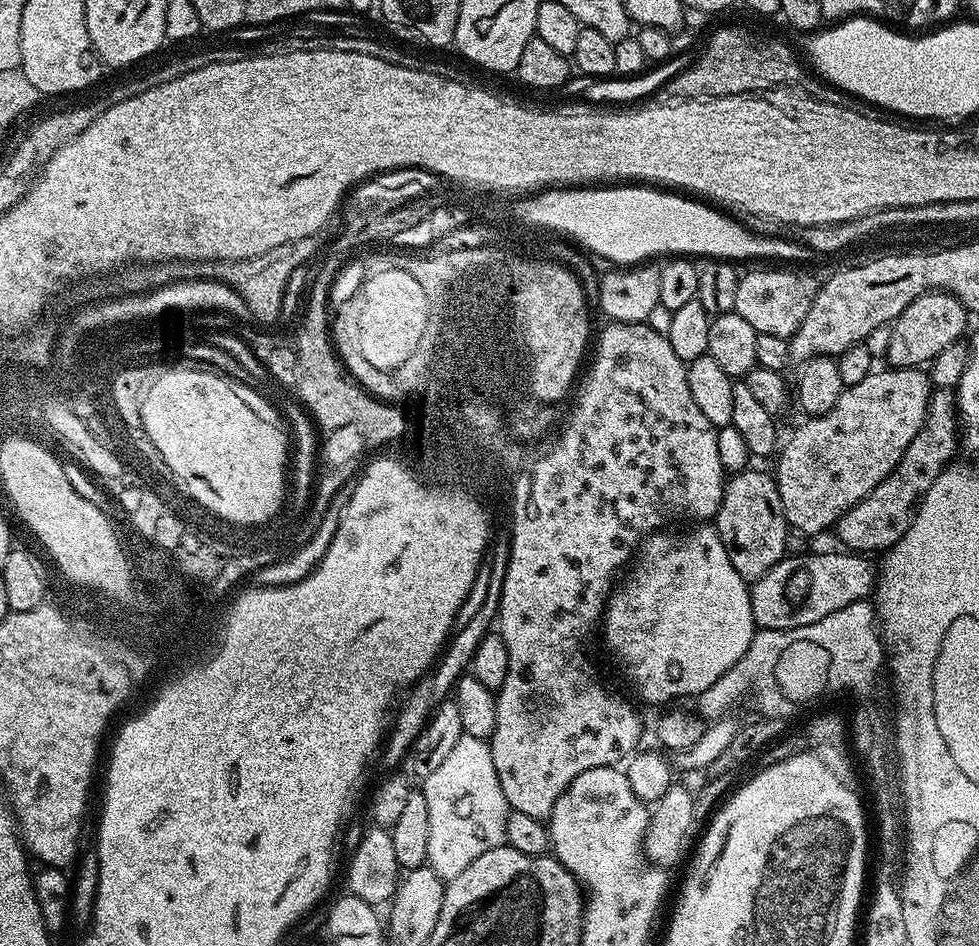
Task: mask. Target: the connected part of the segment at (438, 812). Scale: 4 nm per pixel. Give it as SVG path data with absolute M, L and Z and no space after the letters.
M463 736L458 738L454 750L434 769L434 774L423 777L422 791L426 798L426 807L430 810L430 850L427 867L434 870L441 880L447 882L458 878L474 858L482 858L486 850L494 850L505 843L506 818L510 811L502 786L498 782L498 770L494 770L492 746L482 738Z

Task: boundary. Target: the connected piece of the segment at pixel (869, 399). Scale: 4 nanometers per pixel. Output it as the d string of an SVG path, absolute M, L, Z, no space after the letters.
M888 366L885 369L885 372L873 370L866 378L862 378L862 382L847 385L838 402L834 402L826 414L801 419L801 424L789 434L788 441L785 444L783 441L775 457L774 479L789 529L796 531L797 528L808 536L816 536L827 528L829 531L846 510L862 502L862 498L866 498L870 490L878 486L878 482L892 473L902 454L906 454L906 446L914 442L914 434L922 430L926 406L934 391L929 373L923 367Z

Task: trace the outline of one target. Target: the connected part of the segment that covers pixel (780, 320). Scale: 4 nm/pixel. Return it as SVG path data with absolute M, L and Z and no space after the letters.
M783 267L760 268L757 272L744 272L738 282L738 298L734 298L734 310L756 333L778 334L790 338L802 326L802 318L810 314L810 306L816 297L817 285L811 284L796 272L783 272Z

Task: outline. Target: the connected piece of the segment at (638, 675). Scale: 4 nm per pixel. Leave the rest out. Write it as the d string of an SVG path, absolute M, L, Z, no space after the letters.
M692 526L689 532L684 532L679 536L672 530L661 530L653 532L647 540L639 545L638 551L627 569L628 577L625 578L624 584L617 583L611 596L608 597L608 607L605 608L602 617L602 632L604 628L604 640L608 643L608 648L614 655L620 659L620 664L624 667L624 672L628 675L630 683L636 687L637 701L645 700L648 704L668 704L671 700L676 700L679 696L699 697L701 692L705 692L730 666L734 666L746 654L750 642L756 637L757 626L754 622L752 613L752 594L750 591L749 581L734 570L730 558L726 554L726 546L722 546L722 538L716 533L715 527L712 526Z

